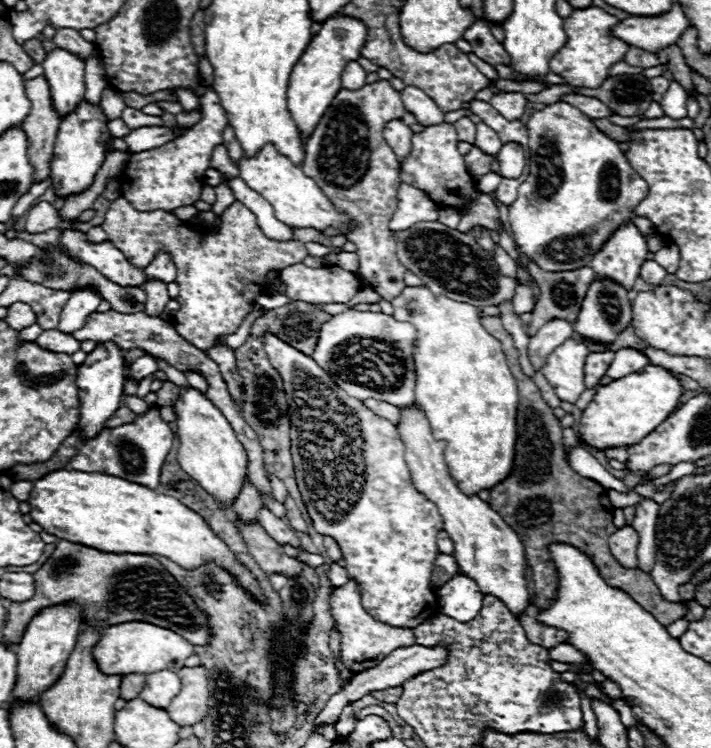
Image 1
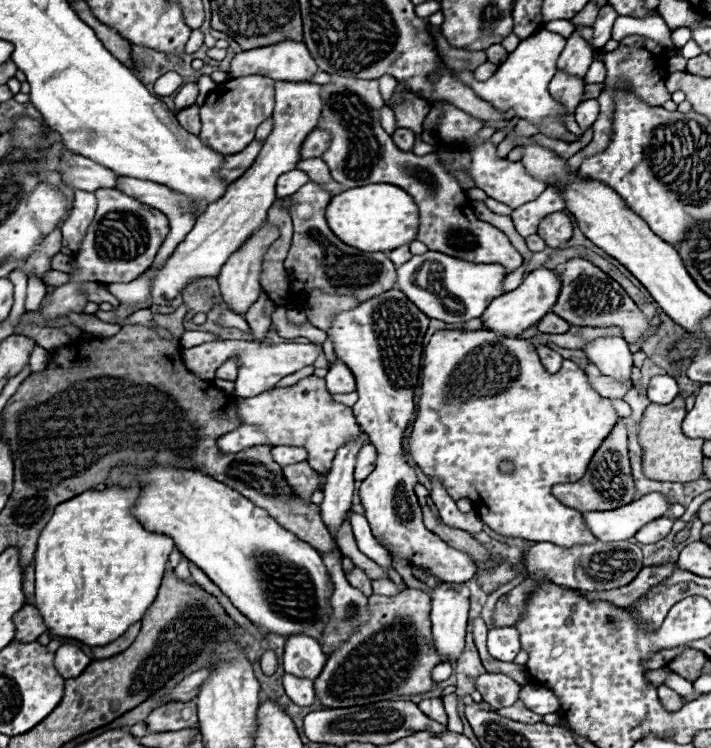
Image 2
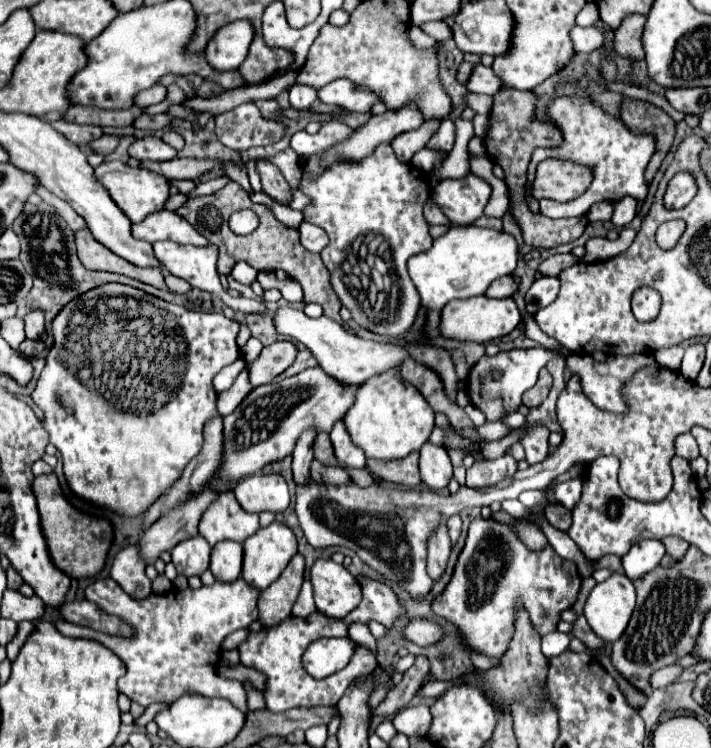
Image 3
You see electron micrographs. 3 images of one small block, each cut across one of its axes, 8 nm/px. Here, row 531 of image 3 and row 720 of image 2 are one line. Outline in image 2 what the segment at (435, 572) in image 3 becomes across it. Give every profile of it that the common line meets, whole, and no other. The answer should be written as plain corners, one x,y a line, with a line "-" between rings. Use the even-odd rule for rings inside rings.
424,698
424,700
420,700
418,706
432,720
446,724
446,712
444,712
444,706
442,706
442,698

